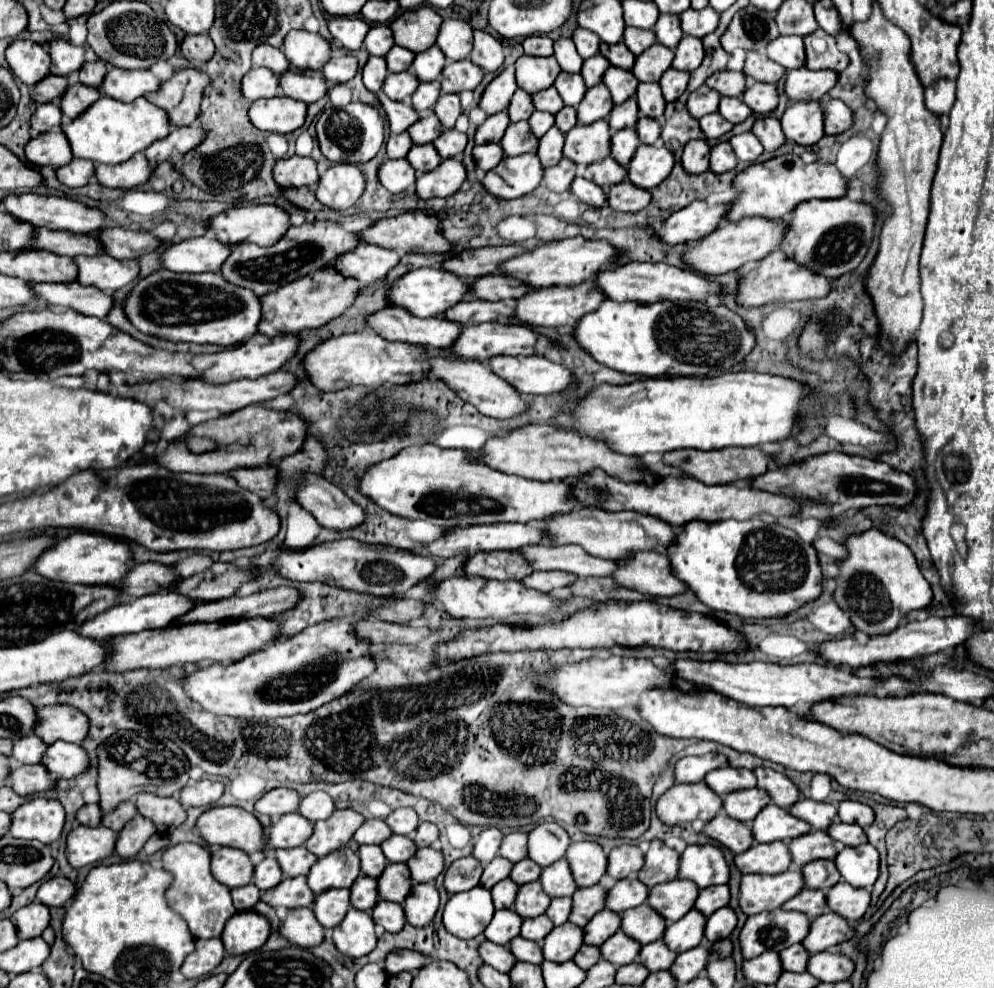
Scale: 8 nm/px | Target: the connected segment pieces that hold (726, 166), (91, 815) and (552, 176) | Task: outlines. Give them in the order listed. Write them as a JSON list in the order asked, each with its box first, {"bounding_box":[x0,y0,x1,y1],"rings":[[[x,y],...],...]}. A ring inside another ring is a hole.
[{"bounding_box":[710,142,738,174],"rings":[[[720,142],[720,144],[712,146],[712,152],[710,152],[710,170],[712,172],[722,174],[722,172],[734,170],[736,164],[738,164],[736,154],[728,142]]]},{"bounding_box":[78,804,102,826],"rings":[[[86,804],[86,806],[82,806],[80,810],[78,810],[78,822],[80,824],[84,824],[84,826],[98,826],[100,824],[100,820],[102,820],[102,810],[100,810],[100,806],[98,804]]]},{"bounding_box":[544,158,576,192],"rings":[[[562,158],[560,164],[544,170],[544,182],[546,188],[552,192],[566,192],[576,178],[576,164],[568,158]]]}]

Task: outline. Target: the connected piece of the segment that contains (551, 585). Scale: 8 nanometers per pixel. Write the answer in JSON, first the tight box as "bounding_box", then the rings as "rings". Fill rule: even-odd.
{"bounding_box":[524,570,578,592],"rings":[[[536,570],[536,572],[532,572],[530,576],[524,578],[524,586],[540,590],[540,592],[552,592],[552,590],[574,584],[576,580],[578,580],[578,576],[570,574],[570,572],[560,572],[560,570],[542,572],[542,570]]]}

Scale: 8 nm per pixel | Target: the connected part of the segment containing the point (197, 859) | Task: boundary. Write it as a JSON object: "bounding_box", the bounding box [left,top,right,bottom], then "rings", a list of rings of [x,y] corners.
{"bounding_box":[162,844,236,938],"rings":[[[176,844],[164,850],[162,854],[164,870],[174,874],[174,882],[166,892],[170,906],[182,914],[188,922],[188,928],[194,938],[214,938],[220,936],[224,924],[230,916],[236,914],[236,908],[230,898],[230,888],[220,884],[210,872],[210,850],[200,844]]]}

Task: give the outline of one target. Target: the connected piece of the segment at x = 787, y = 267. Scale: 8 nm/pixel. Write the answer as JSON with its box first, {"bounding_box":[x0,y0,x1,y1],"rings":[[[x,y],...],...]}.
{"bounding_box":[738,250,832,306],"rings":[[[774,250],[752,270],[744,270],[740,278],[738,302],[742,306],[764,306],[770,300],[816,300],[826,298],[832,290],[832,280],[822,278],[822,274],[810,274],[804,266],[800,266],[794,258],[784,254],[782,250]]]}

